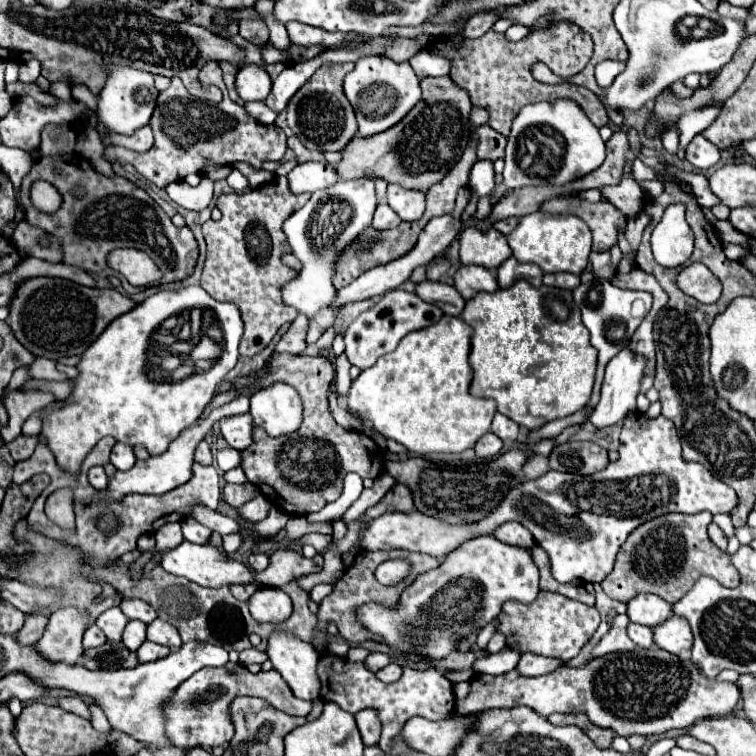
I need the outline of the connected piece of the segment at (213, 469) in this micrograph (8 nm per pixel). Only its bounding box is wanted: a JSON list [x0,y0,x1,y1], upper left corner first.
[13,436,221,566]

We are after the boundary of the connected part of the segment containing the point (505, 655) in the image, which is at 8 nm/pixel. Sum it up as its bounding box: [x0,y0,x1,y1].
[473,648,519,676]

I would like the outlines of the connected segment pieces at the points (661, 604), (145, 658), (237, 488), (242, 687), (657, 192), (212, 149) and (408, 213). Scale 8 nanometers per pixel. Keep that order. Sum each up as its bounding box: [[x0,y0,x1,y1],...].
[[627,596,671,628],[137,642,171,664],[223,482,260,508],[161,662,313,748],[637,179,664,198],[103,78,287,188],[387,184,425,222]]

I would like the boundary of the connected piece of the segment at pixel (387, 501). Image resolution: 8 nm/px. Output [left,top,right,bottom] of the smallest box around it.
[365,482,415,518]

